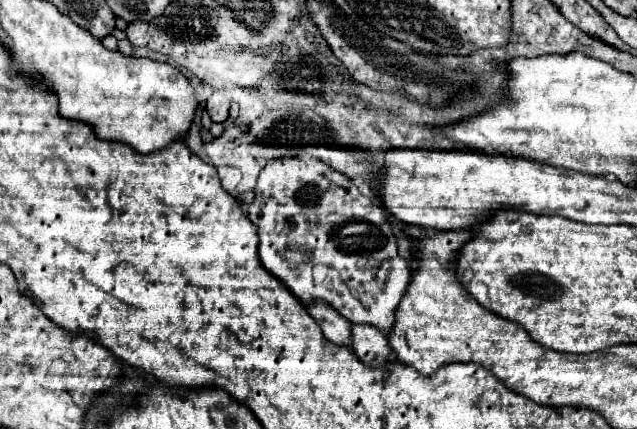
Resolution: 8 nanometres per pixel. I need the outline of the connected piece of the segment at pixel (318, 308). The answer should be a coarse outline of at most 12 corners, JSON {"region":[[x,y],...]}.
{"region":[[309,305],[325,339],[351,345],[351,325],[329,305]]}

